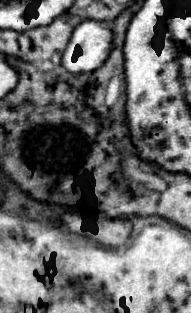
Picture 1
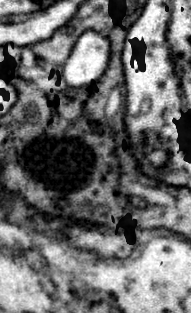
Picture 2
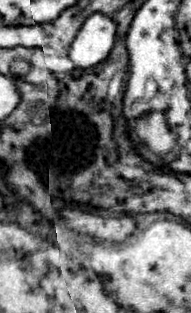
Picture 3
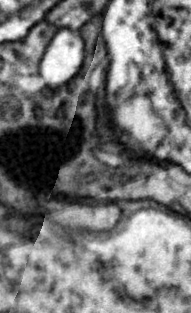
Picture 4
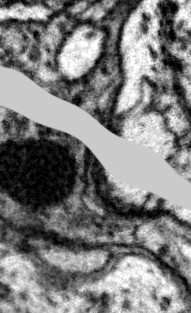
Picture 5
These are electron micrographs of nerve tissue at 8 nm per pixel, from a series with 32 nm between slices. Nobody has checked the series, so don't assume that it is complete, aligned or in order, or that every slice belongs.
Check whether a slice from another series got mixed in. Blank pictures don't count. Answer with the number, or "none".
none

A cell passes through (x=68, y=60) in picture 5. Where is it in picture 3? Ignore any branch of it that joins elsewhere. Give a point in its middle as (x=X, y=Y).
(x=98, y=36)

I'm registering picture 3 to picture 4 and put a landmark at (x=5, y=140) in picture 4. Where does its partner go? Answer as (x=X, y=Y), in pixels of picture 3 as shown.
(x=34, y=145)

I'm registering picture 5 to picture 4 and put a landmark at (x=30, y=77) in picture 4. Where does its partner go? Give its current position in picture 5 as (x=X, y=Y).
(x=49, y=64)

